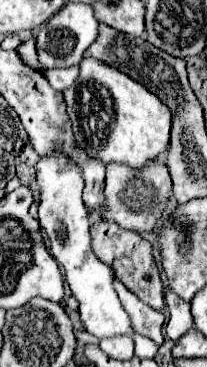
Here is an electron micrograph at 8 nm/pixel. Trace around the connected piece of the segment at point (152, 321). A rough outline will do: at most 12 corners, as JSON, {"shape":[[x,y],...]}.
{"shape":[[118,279],[114,289],[136,333],[162,345],[164,313],[154,311]]}

